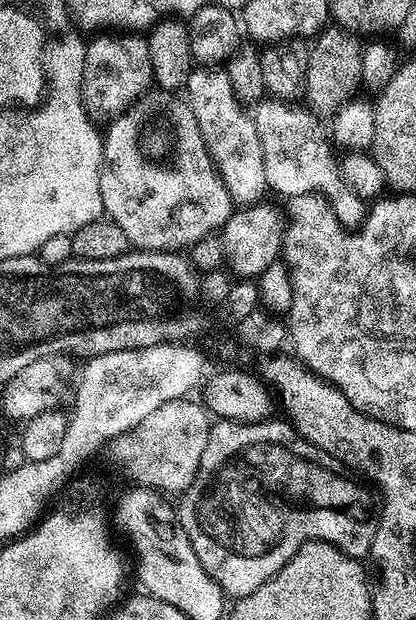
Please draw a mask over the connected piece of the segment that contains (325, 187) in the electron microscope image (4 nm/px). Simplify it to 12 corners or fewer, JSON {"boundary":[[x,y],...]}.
{"boundary":[[262,98],[268,177],[324,196],[359,228],[368,203],[342,175],[322,120],[285,98]]}

